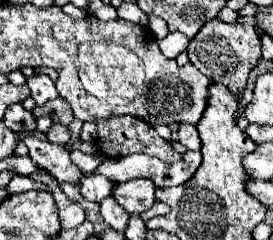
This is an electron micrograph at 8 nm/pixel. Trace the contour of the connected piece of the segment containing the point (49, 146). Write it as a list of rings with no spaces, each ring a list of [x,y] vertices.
[[[26,137],[24,143],[30,149],[30,157],[38,167],[52,173],[60,183],[80,185],[82,171],[70,161],[70,155],[64,147],[36,137]]]

